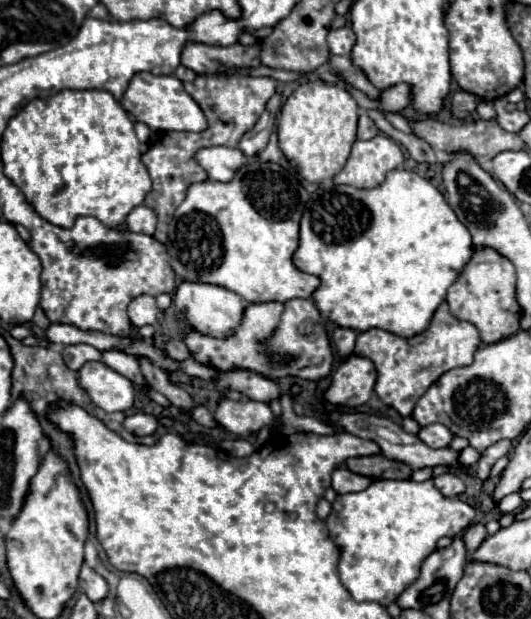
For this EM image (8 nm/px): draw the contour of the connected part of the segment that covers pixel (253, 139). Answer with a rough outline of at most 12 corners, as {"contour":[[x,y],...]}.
{"contour":[[281,92],[267,102],[255,128],[241,138],[237,148],[253,158],[267,146]]}

